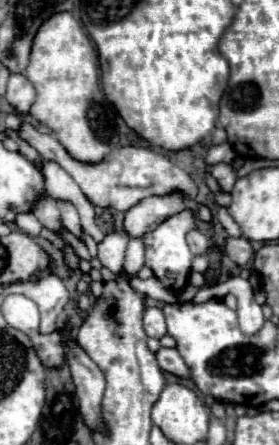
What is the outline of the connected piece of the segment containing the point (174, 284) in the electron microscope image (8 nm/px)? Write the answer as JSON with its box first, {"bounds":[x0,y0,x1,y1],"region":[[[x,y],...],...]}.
{"bounds":[144,210,196,294],"region":[[[182,210],[180,214],[174,214],[172,218],[166,218],[158,228],[154,228],[152,232],[144,234],[144,244],[146,244],[146,266],[152,268],[154,276],[174,294],[180,294],[186,284],[188,284],[188,276],[190,276],[190,268],[192,268],[192,260],[194,254],[190,252],[188,244],[186,244],[186,234],[190,230],[196,230],[196,216],[192,210]]]}

